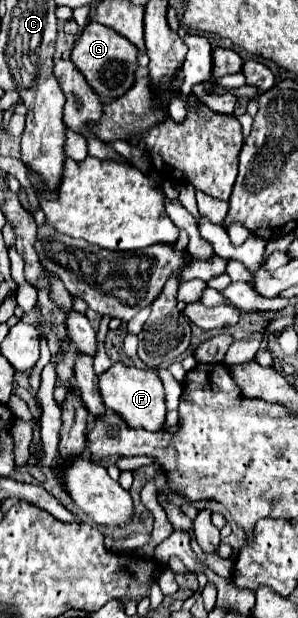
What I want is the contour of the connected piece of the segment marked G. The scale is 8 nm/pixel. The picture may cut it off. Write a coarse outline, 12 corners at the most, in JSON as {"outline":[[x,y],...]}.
{"outline":[[89,21],[71,61],[93,91],[117,99],[133,87],[137,47]]}

